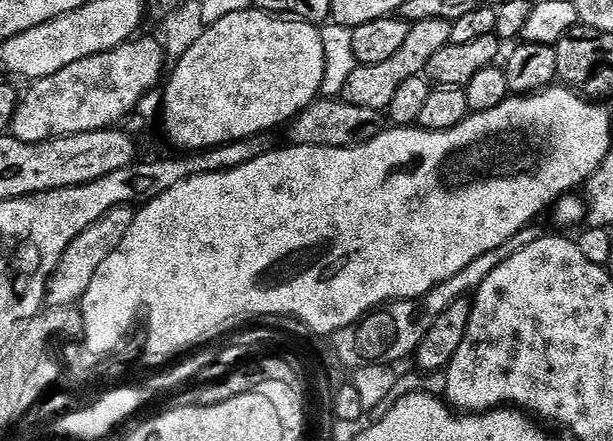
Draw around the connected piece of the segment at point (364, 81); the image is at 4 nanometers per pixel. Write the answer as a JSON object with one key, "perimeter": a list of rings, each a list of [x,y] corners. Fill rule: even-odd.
{"perimeter":[[[423,20],[420,23],[412,24],[409,28],[409,36],[403,42],[402,48],[393,57],[381,64],[373,66],[358,65],[355,67],[341,91],[344,102],[356,107],[366,107],[372,111],[384,112],[401,83],[424,72],[425,66],[429,63],[431,57],[439,49],[449,46],[451,43],[451,29],[452,22],[447,20]]]}

